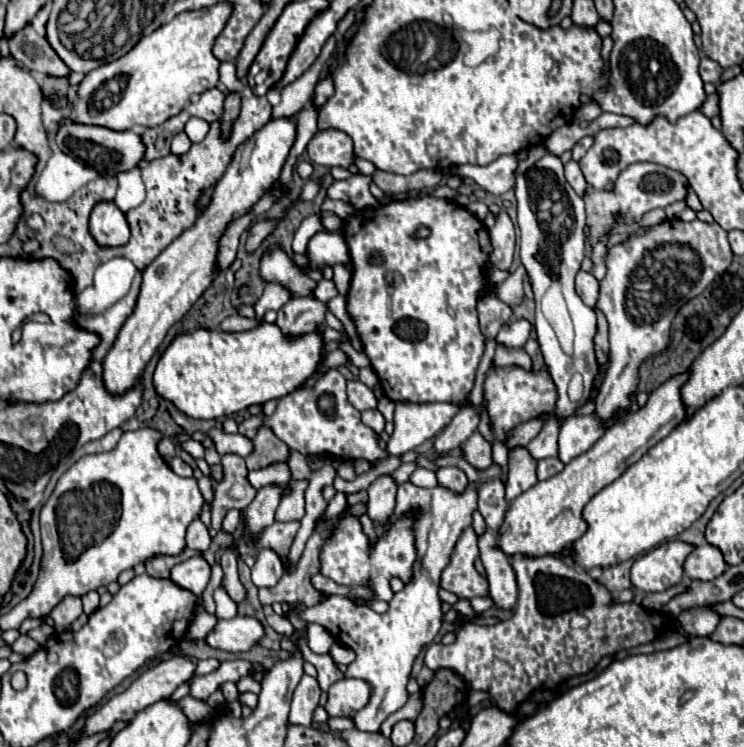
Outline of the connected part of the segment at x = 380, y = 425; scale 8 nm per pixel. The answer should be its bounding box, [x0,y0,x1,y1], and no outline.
[362,409,386,435]

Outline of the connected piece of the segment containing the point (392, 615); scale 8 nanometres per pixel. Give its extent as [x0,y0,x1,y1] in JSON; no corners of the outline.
[298,481,476,731]

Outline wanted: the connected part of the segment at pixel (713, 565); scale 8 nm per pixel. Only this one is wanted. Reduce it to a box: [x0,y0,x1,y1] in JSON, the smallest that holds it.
[684,543,726,581]

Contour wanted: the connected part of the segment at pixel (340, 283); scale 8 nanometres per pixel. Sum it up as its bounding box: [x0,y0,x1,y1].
[334,263,352,295]

